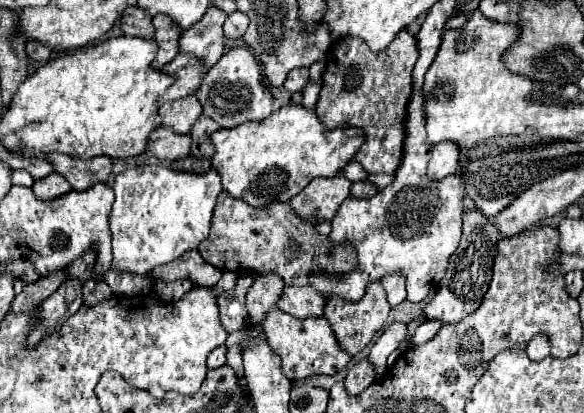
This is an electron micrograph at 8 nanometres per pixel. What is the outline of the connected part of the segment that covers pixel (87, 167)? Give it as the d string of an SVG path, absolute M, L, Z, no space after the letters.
M54 152L54 154L46 154L44 158L54 166L54 172L64 176L78 192L86 190L94 182L108 182L112 172L112 160L106 156L80 160L74 156L64 156Z

